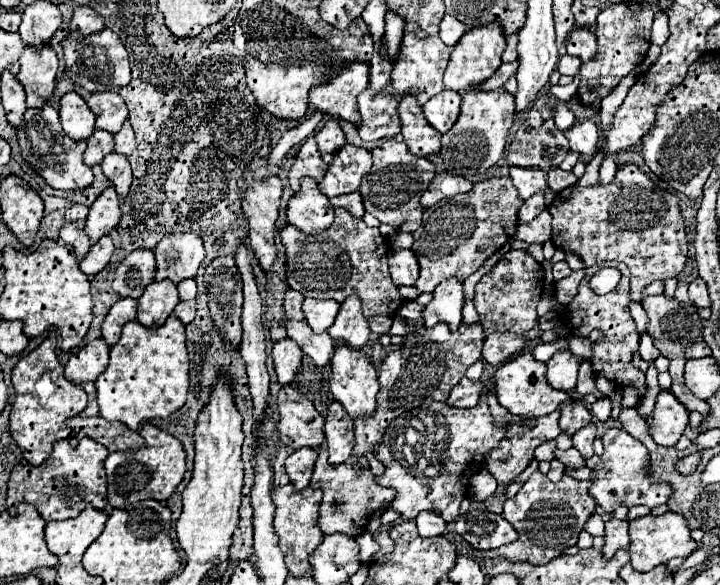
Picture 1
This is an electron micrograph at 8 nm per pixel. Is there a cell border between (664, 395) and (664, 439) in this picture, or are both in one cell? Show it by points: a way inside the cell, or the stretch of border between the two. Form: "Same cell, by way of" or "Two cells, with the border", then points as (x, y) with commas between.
Same cell, by way of (664, 415)

